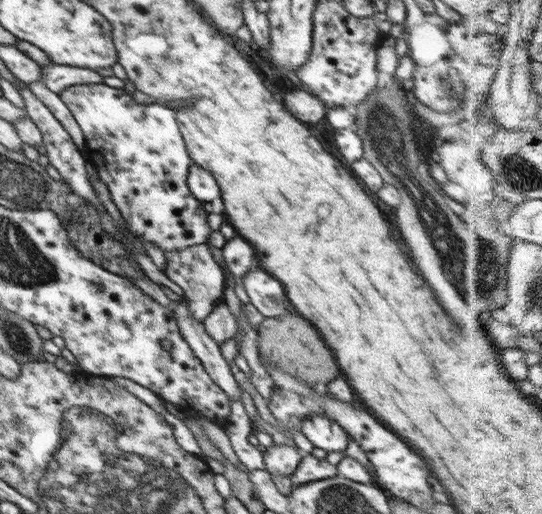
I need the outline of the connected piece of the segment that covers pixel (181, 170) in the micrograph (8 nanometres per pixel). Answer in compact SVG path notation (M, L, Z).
M104 83L75 84L65 88L59 97L82 129L86 148L90 150L88 158L91 158L90 162L97 168L99 178L110 191L112 202L118 207L123 220L135 236L155 244L164 252L184 250L209 240L213 230L207 221L208 213L204 210L204 203L191 193L187 185L192 160L176 123L177 114L174 109L161 103L136 103L132 95L128 95L124 89L113 88Z

